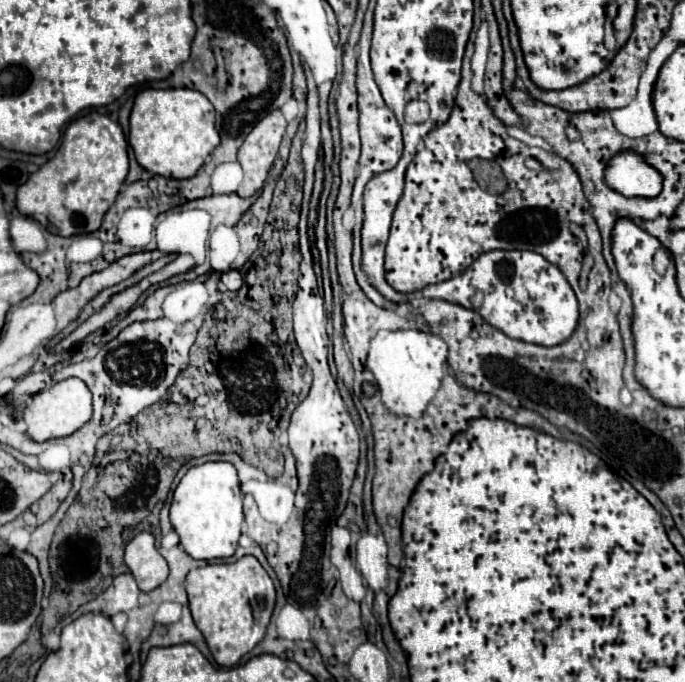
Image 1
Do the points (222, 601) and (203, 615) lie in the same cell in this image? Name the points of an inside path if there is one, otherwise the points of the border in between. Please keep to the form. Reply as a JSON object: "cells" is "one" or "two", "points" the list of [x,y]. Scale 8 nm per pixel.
{"cells":"one","points":[[210,603]]}

